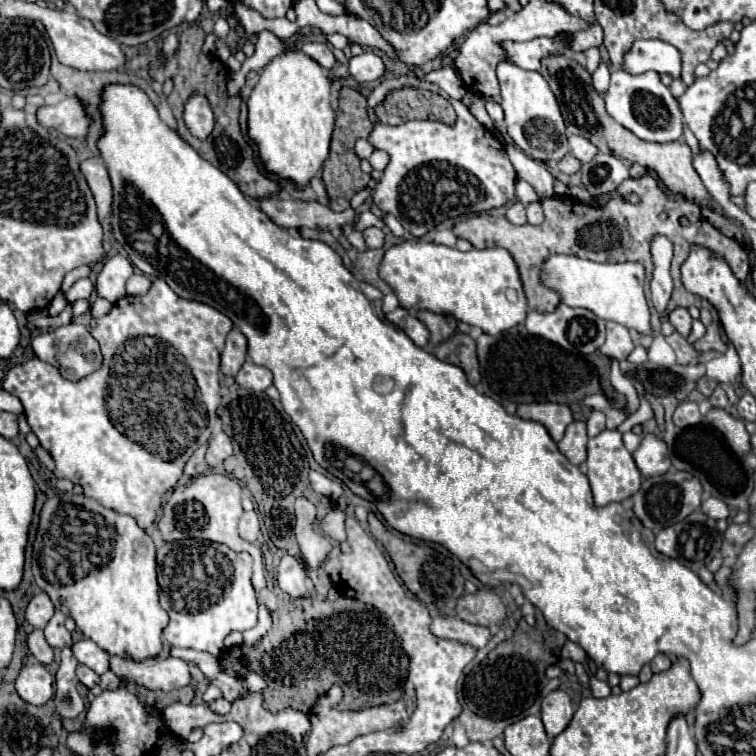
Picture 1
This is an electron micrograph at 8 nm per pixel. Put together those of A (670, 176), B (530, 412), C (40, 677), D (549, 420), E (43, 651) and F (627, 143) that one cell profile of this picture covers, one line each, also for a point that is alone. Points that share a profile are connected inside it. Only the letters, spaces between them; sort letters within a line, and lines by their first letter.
A F
B D
C
E

